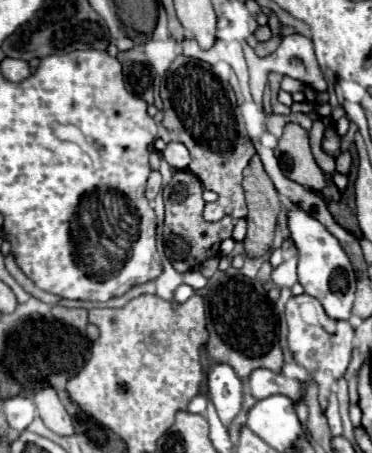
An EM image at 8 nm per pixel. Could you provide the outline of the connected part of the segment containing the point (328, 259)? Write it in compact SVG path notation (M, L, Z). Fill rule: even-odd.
M291 207L289 211L289 229L295 241L295 247L299 249L297 273L299 273L299 283L305 287L305 293L311 297L317 297L331 319L349 319L353 295L355 295L355 273L353 273L347 253L343 251L339 241L317 219L307 215L299 207ZM337 275L343 275L345 289L335 287Z

